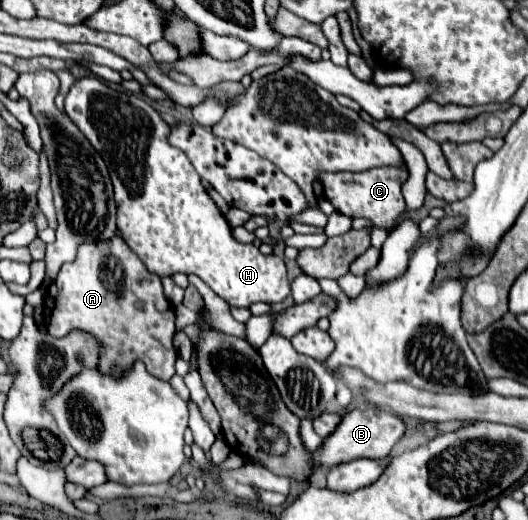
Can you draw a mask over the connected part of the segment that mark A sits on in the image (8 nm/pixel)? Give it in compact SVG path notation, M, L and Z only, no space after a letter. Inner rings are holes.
M123 238L79 244L77 258L71 264L63 264L55 282L49 286L43 316L51 336L63 338L73 330L93 334L103 346L97 362L101 374L121 378L137 360L141 360L155 378L171 380L175 374L173 306L163 294L159 276L145 270L145 264ZM101 260L111 260L103 274Z

